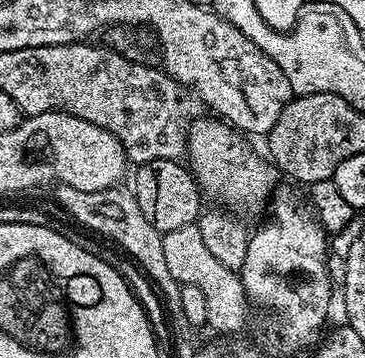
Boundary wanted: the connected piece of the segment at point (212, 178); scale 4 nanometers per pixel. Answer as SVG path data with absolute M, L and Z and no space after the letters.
M217 117L202 118L195 118L186 132L186 155L194 180L209 198L211 195L218 202L215 204L243 216L261 216L279 186L278 168L265 154L254 152L253 145L246 143L250 141L243 132Z

